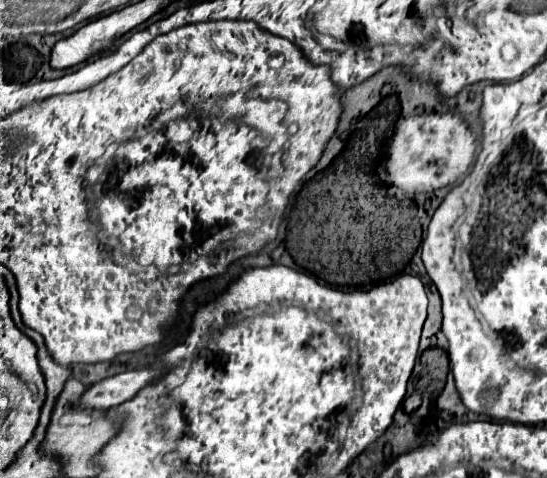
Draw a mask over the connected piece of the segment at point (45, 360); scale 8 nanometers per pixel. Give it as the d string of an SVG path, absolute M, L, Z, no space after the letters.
M37 342L35 346L37 346L39 368L41 368L43 376L45 376L47 388L63 388L65 380L69 378L69 370L63 368L63 366L57 366L57 364L53 362L53 358L49 356L49 352L47 352L47 348L45 348L43 342Z

